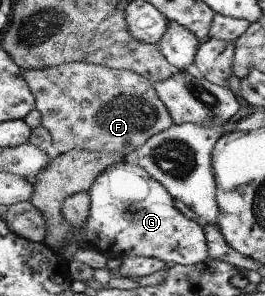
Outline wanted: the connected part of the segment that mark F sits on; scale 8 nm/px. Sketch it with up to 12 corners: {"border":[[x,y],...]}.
{"border":[[84,61],[20,69],[57,155],[173,124],[151,81]]}

